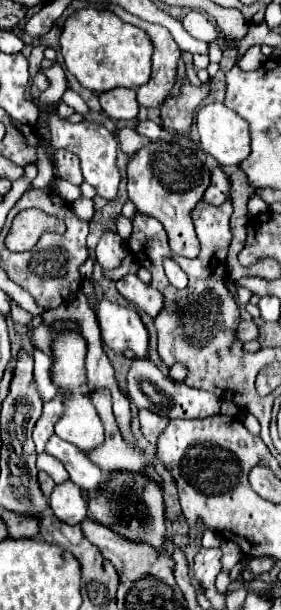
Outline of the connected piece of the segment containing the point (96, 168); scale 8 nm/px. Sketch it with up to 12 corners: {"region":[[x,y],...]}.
{"region":[[58,114],[44,126],[54,150],[80,158],[102,198],[116,198],[116,138],[96,122]]}

